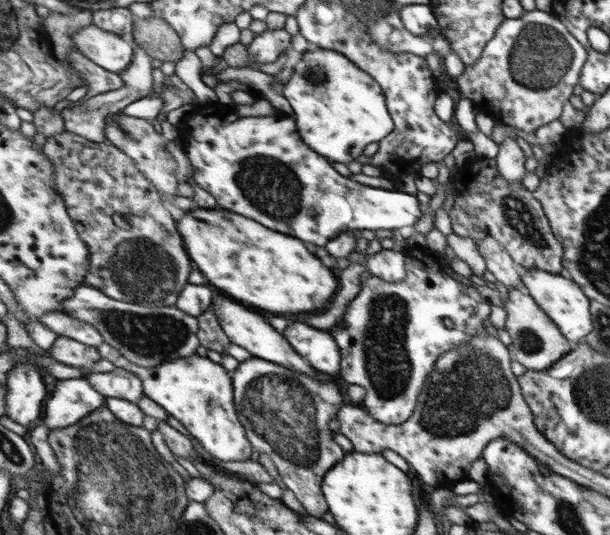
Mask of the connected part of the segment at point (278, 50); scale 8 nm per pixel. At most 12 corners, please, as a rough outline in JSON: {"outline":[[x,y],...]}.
{"outline":[[269,28],[254,36],[248,61],[270,64],[290,49],[292,34]]}

